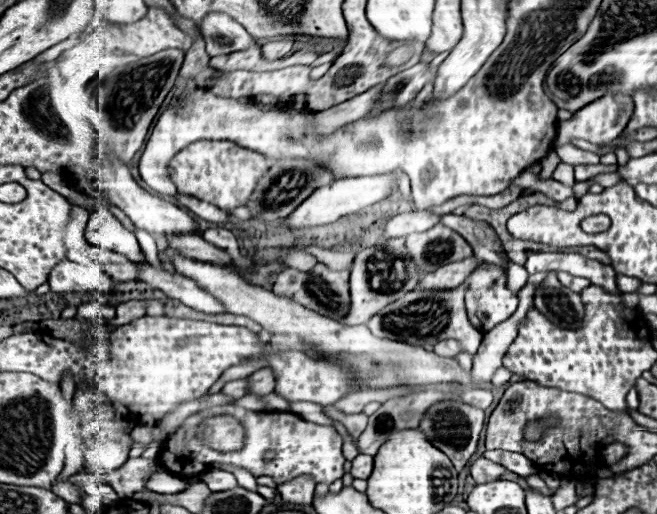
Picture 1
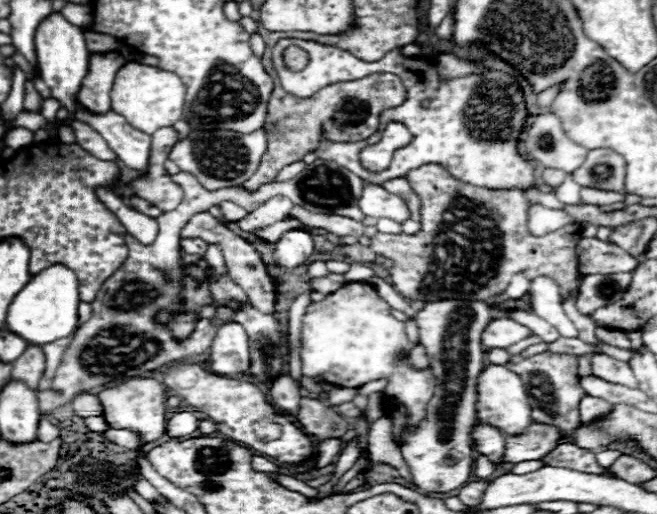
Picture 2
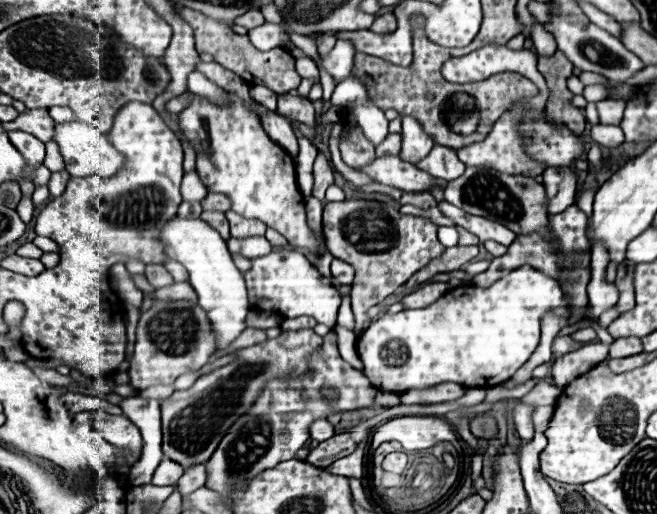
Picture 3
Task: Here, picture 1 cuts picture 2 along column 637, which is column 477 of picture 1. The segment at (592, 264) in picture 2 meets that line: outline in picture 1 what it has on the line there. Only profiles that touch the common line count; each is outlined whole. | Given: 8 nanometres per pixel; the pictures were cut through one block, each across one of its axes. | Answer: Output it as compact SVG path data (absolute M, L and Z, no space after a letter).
M474 256L472 260L458 260L458 262L446 264L444 268L438 268L436 272L426 274L424 280L420 282L420 288L422 290L452 290L460 286L468 278L468 274L476 270L478 264L482 262L478 262Z

